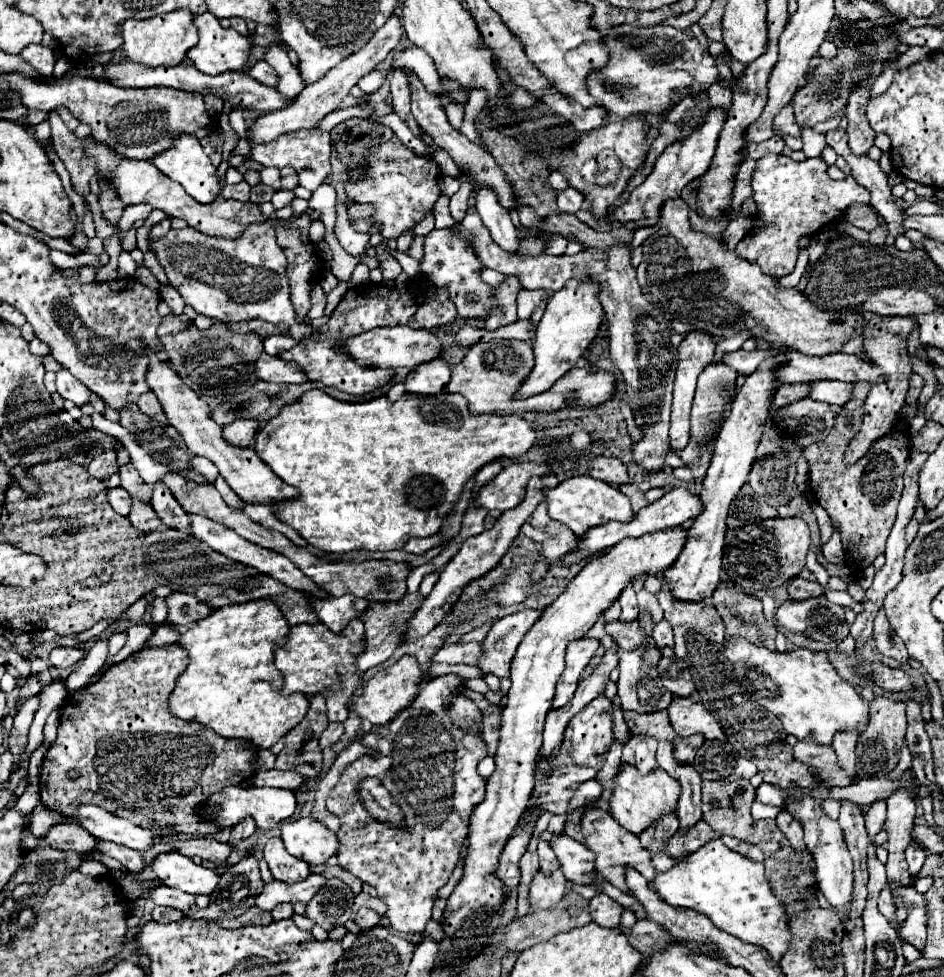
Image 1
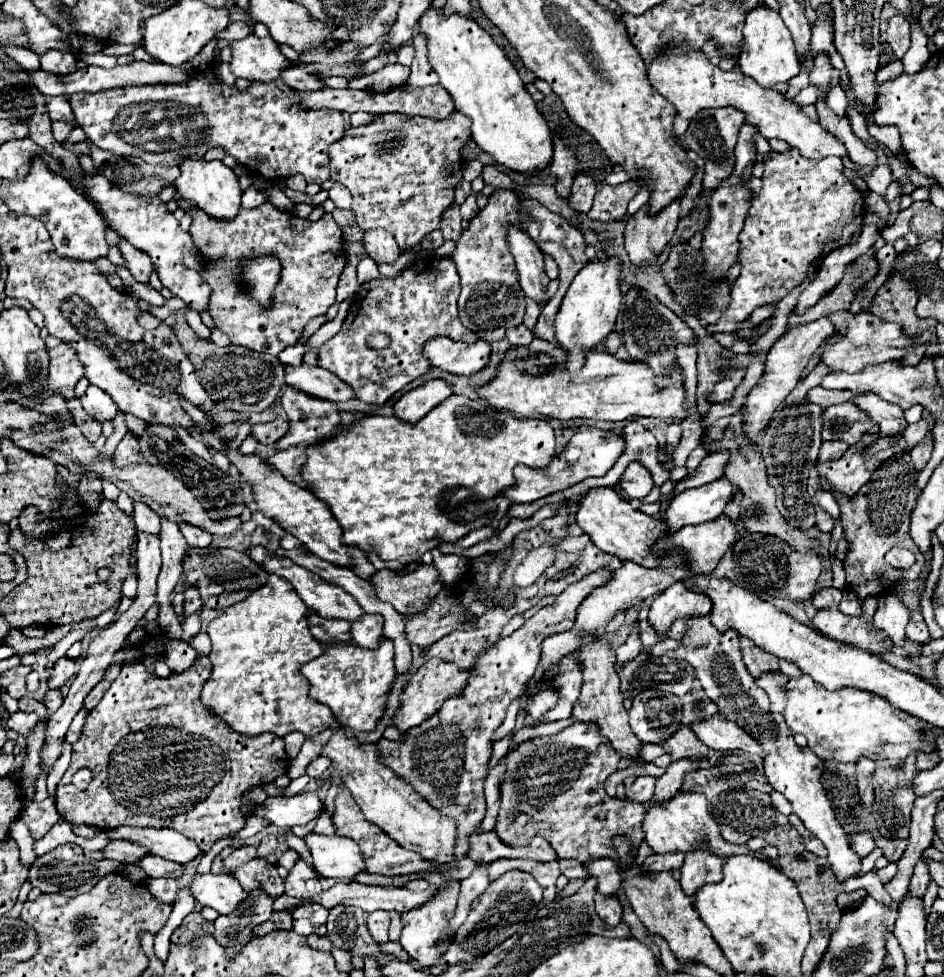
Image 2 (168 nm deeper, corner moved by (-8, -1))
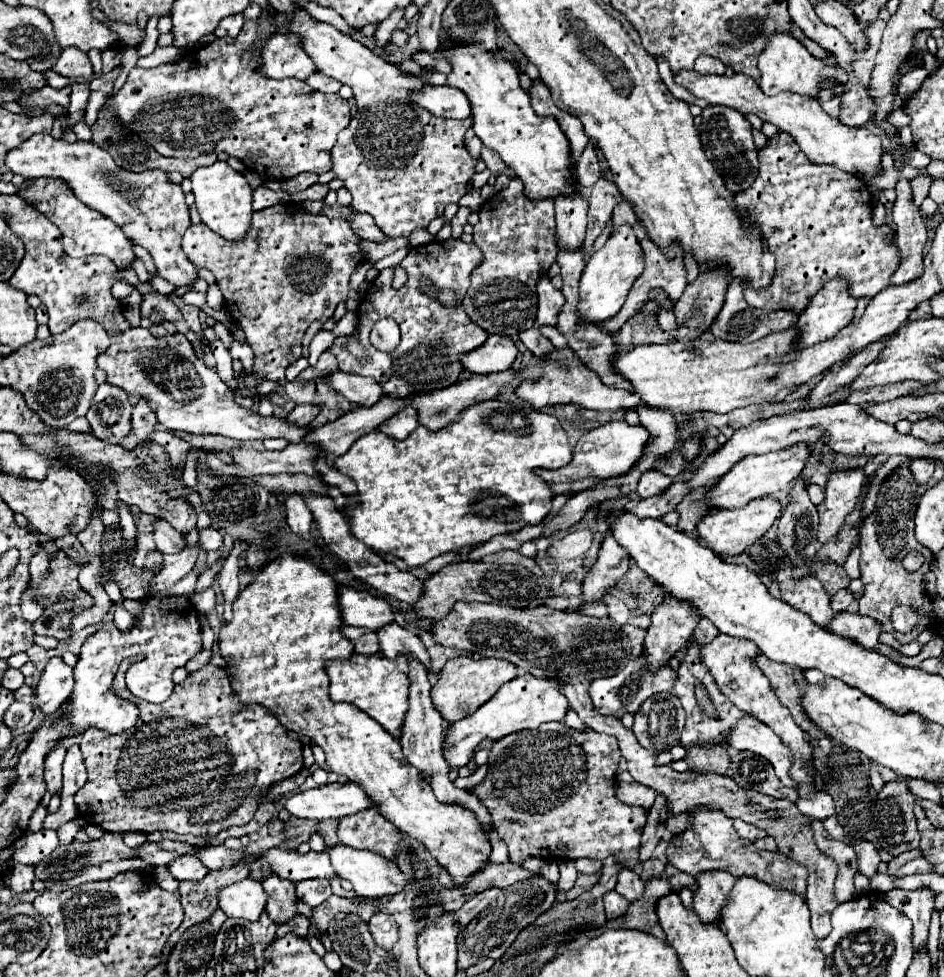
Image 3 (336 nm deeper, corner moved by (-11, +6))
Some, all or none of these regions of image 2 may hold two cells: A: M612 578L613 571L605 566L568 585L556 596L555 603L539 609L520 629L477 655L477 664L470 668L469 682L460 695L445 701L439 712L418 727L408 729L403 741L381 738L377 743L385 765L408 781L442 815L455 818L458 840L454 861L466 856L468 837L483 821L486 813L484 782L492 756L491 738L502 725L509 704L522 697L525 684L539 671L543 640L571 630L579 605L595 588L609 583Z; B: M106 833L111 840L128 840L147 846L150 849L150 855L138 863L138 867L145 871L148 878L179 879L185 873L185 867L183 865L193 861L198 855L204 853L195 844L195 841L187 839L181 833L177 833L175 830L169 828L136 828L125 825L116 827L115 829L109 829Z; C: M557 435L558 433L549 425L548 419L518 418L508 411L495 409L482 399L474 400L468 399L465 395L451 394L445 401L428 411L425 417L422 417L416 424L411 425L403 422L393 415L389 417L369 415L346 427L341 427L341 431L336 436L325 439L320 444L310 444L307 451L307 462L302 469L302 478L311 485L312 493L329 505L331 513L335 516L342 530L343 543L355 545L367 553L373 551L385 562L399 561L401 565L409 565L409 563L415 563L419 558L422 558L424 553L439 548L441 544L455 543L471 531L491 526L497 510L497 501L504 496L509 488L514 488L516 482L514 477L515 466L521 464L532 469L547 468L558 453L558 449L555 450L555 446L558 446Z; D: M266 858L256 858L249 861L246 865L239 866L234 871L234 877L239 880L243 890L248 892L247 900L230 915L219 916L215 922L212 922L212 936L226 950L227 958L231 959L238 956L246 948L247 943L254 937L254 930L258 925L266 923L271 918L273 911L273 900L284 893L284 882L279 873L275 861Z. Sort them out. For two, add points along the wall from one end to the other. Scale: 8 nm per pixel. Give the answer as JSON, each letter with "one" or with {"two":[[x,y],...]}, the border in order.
{"A":"one","B":{"two":[[150,855],[162,856],[179,862],[182,865]]},"C":"one","D":{"two":[[248,892],[259,890],[272,900]]}}

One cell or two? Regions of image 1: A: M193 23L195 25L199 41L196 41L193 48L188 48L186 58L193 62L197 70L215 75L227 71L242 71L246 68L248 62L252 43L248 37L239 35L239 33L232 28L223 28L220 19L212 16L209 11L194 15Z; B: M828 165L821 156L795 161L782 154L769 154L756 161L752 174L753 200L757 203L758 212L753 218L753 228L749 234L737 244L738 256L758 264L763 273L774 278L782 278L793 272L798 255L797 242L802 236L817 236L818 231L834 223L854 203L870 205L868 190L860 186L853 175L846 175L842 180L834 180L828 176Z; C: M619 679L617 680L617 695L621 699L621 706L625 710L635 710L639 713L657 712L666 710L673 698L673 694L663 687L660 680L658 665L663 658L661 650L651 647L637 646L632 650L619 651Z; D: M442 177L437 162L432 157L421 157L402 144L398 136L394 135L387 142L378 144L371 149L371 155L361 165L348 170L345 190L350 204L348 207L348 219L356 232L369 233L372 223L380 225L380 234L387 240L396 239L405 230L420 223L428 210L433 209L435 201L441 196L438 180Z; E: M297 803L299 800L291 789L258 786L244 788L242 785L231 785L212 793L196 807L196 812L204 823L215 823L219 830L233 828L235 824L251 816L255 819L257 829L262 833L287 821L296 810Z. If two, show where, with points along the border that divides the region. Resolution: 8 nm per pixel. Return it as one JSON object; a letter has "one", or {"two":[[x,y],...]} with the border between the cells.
{"A":"one","B":"one","C":"one","D":{"two":[[350,203],[370,202],[373,205],[373,222]]},"E":"one"}

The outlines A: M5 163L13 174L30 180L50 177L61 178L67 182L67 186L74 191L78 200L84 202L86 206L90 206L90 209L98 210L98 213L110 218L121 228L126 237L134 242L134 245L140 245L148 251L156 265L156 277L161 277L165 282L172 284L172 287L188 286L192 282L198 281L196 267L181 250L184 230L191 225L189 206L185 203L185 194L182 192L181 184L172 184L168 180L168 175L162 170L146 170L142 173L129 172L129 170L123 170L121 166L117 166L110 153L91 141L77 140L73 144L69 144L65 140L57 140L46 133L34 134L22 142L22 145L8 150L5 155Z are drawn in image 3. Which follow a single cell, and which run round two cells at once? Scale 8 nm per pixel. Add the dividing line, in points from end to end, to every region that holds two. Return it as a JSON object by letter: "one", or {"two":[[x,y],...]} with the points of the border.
{"A":"one"}

